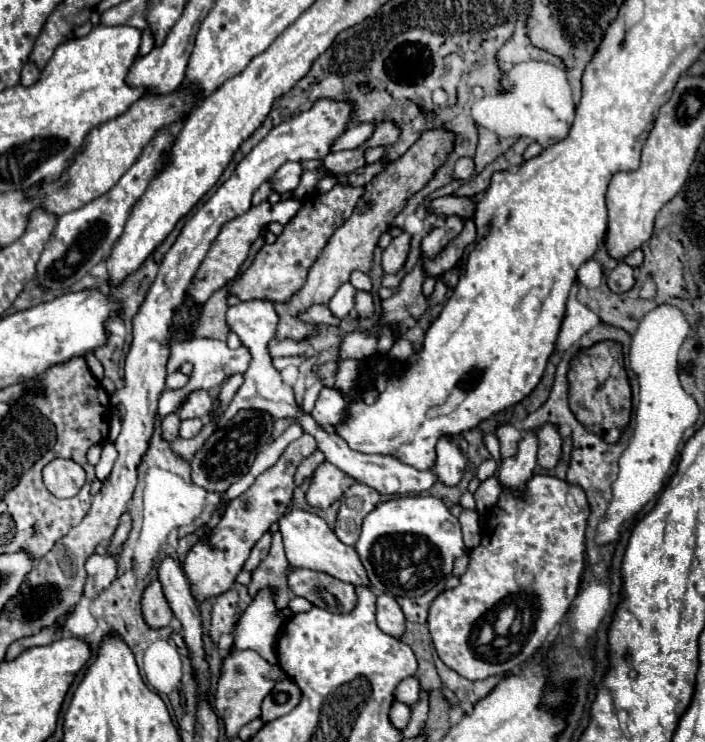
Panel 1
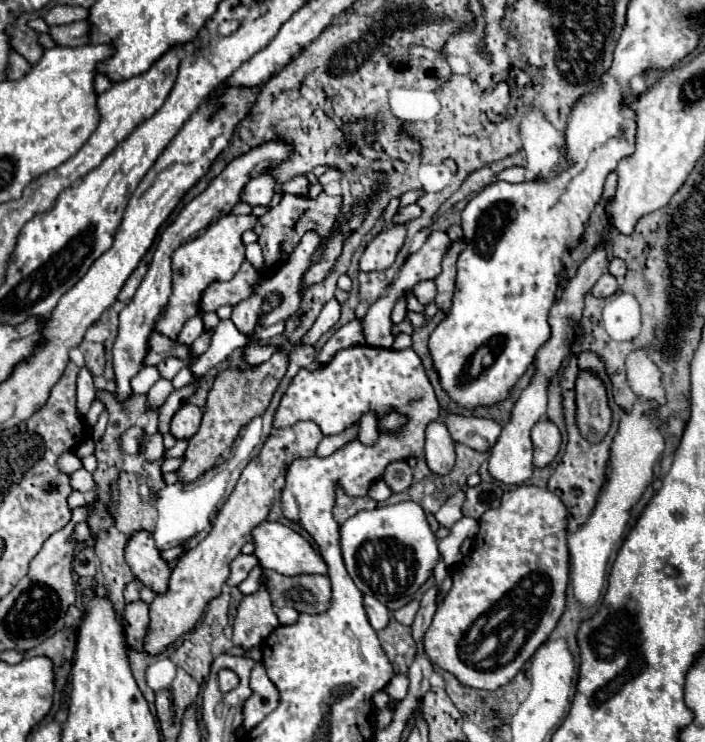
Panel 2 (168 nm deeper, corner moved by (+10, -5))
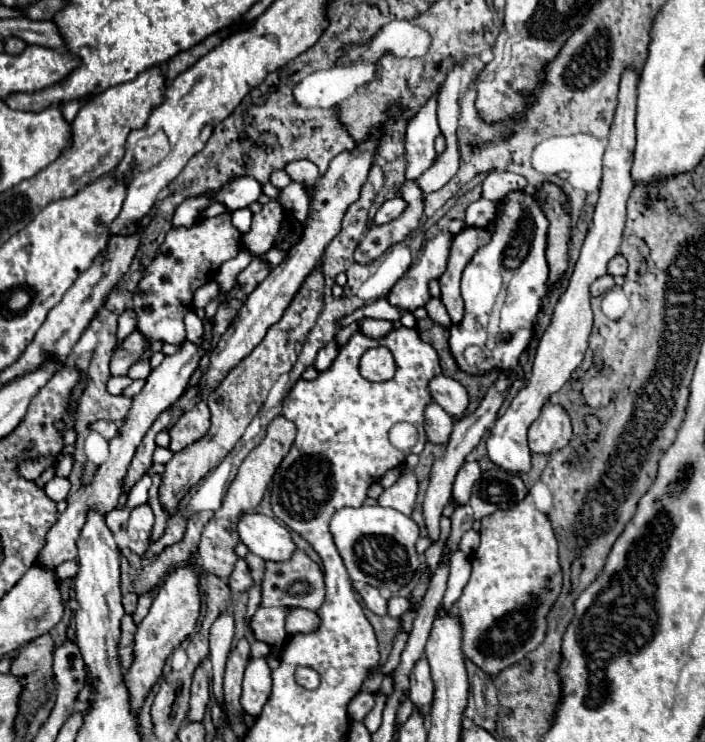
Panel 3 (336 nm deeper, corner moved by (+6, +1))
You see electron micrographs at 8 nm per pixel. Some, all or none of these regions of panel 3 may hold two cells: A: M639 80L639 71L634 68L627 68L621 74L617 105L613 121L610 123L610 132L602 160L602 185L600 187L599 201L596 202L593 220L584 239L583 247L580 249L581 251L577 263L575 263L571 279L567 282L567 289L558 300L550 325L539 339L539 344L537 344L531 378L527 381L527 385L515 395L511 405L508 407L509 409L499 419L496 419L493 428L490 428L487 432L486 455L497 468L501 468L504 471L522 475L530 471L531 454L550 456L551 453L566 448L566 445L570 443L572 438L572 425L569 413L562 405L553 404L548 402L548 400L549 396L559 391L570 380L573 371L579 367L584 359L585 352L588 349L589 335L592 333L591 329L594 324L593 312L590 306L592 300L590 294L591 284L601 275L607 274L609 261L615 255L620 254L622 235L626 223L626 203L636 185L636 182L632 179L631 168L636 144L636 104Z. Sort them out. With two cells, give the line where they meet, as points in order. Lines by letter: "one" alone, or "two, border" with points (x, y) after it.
A: two, border (547, 401), (540, 409), (539, 414), (530, 423), (527, 430), (527, 446), (531, 453)

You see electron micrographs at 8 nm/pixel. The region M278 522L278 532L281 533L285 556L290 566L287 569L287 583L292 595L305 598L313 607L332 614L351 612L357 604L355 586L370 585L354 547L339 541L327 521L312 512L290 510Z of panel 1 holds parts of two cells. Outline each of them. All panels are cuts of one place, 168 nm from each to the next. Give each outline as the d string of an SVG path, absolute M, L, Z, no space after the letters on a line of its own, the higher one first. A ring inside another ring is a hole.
M290 510L278 522L278 532L281 533L285 556L290 567L324 572L333 578L353 584L353 587L360 584L370 585L365 568L354 547L339 541L334 529L328 526L326 520L312 512Z
M290 567L287 569L287 583L293 596L305 598L313 607L332 614L348 614L357 604L353 584L324 572Z

